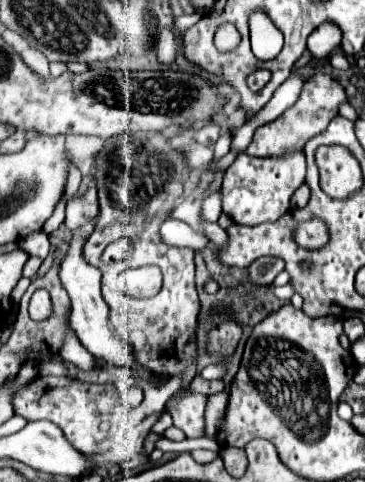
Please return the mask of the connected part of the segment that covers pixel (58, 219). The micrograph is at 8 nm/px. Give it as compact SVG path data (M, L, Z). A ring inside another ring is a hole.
M64 198L60 201L60 206L54 210L54 214L44 222L44 232L46 234L50 234L50 232L54 232L60 224L64 222L65 219L65 206L66 206L67 200Z

